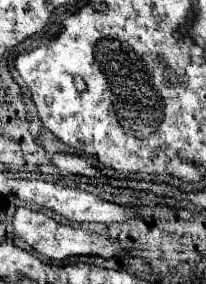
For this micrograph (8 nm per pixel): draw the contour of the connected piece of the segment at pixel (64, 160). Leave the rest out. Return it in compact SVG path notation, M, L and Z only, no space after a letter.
M55 153L51 157L51 163L59 169L61 175L85 175L93 177L93 165L87 161L87 157L81 155L69 155L69 153Z

